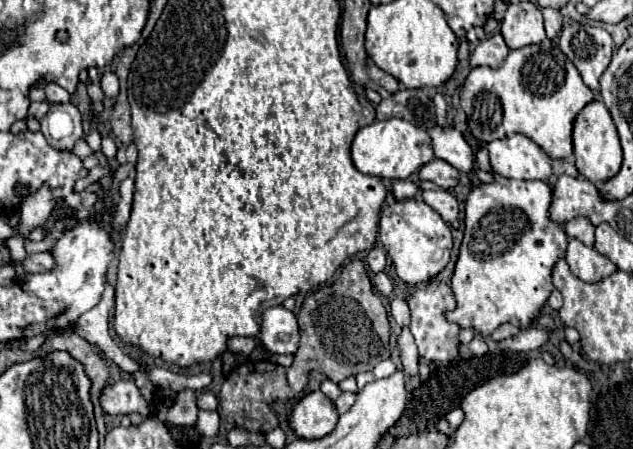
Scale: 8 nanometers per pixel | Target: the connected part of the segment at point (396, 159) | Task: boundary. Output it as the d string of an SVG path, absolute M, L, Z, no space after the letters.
M393 117L385 121L373 121L371 125L359 129L353 139L351 159L361 173L381 179L407 179L413 171L433 159L433 147L427 131L411 125L405 119Z

